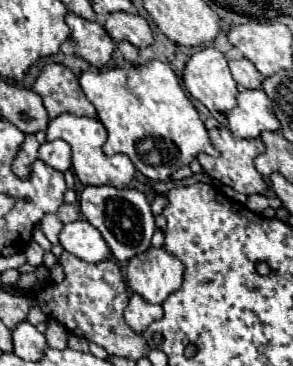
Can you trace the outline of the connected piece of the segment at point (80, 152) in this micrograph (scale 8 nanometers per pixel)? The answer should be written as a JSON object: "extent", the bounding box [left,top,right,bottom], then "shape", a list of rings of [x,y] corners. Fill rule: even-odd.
{"extent":[47,114,135,188],"shape":[[[61,114],[55,120],[49,122],[47,128],[47,140],[65,140],[73,150],[73,172],[85,186],[115,186],[115,188],[127,188],[135,176],[135,166],[125,154],[105,156],[101,146],[107,140],[107,130],[103,130],[103,124],[93,118],[75,116],[75,114]]]}

